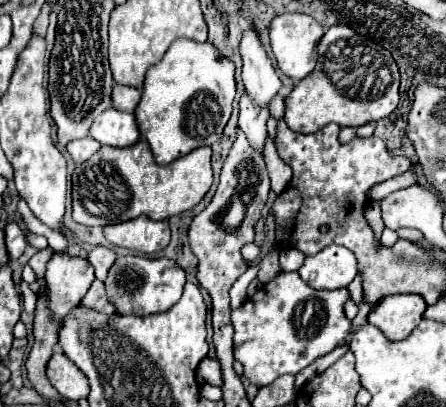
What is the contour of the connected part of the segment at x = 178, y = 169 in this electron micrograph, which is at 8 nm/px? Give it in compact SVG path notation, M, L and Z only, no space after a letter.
M140 139L136 145L126 147L126 149L102 145L88 161L84 161L72 173L72 209L74 209L72 217L76 223L82 223L82 225L102 225L104 227L104 225L114 225L114 223L136 219L138 215L148 215L154 221L162 221L172 215L184 213L196 207L212 185L210 157L212 157L210 147L198 147L196 151L190 151L188 155L176 159L176 163L160 167L156 165L148 149L148 143L144 139Z

